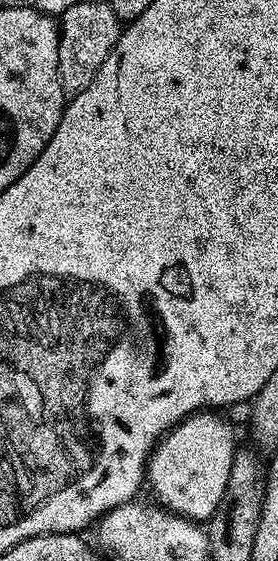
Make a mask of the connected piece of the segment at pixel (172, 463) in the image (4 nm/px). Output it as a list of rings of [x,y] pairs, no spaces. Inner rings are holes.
[[[212,409],[198,411],[194,415],[183,419],[177,427],[173,427],[159,443],[152,454],[148,456],[146,483],[157,495],[159,506],[167,509],[184,519],[193,521],[207,521],[218,509],[222,497],[226,493],[226,481],[230,481],[230,465],[234,461],[238,450],[233,424],[223,414]]]

